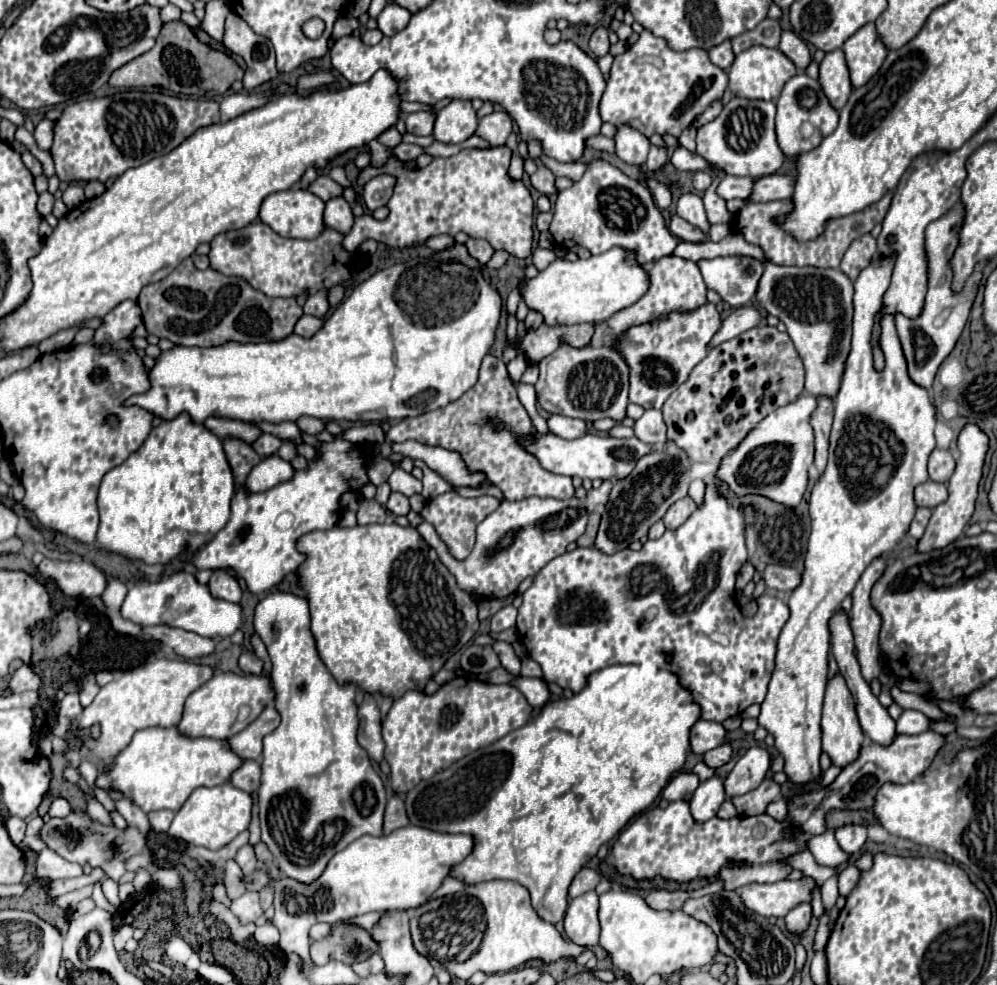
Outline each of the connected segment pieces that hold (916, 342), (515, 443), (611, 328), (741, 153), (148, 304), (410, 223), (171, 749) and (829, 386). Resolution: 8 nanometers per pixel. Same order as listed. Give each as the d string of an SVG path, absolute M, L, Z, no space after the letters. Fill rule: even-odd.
M957 204L951 212L947 212L937 222L931 222L927 226L925 248L927 248L927 262L929 262L929 292L925 298L925 308L917 320L909 320L901 314L895 316L897 334L899 334L899 340L903 346L903 356L907 360L907 368L909 368L909 378L925 390L931 388L939 364L951 354L951 350L969 318L969 308L975 298L975 288L977 288L977 282L981 280L981 264L979 264L959 294L953 294L953 290L951 290L953 272L951 272L949 260L959 244L957 232L959 232L961 220L963 220L963 206Z
M487 354L479 370L479 380L473 388L443 408L393 424L387 432L387 440L417 440L425 446L441 446L445 450L453 450L465 460L469 472L481 472L489 484L503 492L507 500L525 500L529 496L573 498L575 488L571 484L571 476L553 474L541 468L539 460L523 446L523 438L533 438L535 432L537 430L527 410L517 398L515 384L509 380L505 362L493 354ZM493 420L501 420L505 428L495 428Z
M673 254L663 256L649 270L649 292L645 292L645 296L641 296L641 300L637 300L637 304L631 304L629 308L615 312L609 320L595 324L595 334L593 334L591 344L587 344L585 348L573 348L573 346L561 342L553 354L545 356L545 360L541 360L537 364L539 380L535 384L535 390L537 390L539 406L543 410L547 410L549 414L563 414L563 416L571 416L571 418L581 418L585 422L593 422L599 418L611 418L615 422L623 422L627 416L627 404L629 404L629 366L625 364L625 360L621 360L621 354L617 352L617 340L631 326L663 320L665 316L669 316L669 312L693 312L701 304L707 304L707 286L703 282L703 276L701 276L697 264L691 260L673 256Z
M731 98L723 112L697 130L697 152L733 176L761 178L775 174L783 164L783 152L775 138L775 102Z
M185 258L167 278L147 284L137 304L141 308L143 324L149 334L155 334L157 338L167 338L173 344L183 346L219 346L227 340L235 342L271 342L281 340L293 332L295 322L301 318L303 308L297 304L297 298L269 298L263 292L257 292L245 278L239 276L225 276L213 268L197 270L193 266L191 258Z
M497 146L487 150L461 150L449 158L433 158L423 170L405 170L403 162L395 156L381 168L367 166L359 174L361 186L383 172L397 178L395 192L387 204L391 214L381 222L371 216L357 218L353 230L343 236L341 246L347 252L355 252L363 240L373 238L387 246L403 248L423 244L429 236L455 236L457 232L465 232L471 238L487 240L495 250L507 250L517 258L531 256L535 204L523 182L509 178L509 162L511 150L507 146Z
M145 728L133 734L129 746L125 746L115 758L109 770L101 770L95 778L95 786L109 792L129 796L145 812L153 810L179 810L189 794L199 786L219 786L229 782L233 770L243 760L229 750L225 740L213 738L187 738L177 728Z
M765 264L765 272L757 286L755 300L767 312L777 316L785 326L791 342L795 344L805 364L805 392L835 400L837 388L841 388L841 372L845 372L845 360L851 348L851 326L853 326L853 282L841 270L815 268L815 266L777 266Z

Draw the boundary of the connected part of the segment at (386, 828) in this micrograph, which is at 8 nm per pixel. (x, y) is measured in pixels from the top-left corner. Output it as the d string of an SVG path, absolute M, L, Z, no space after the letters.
M393 796L389 802L387 802L387 810L385 810L385 824L383 824L383 832L389 834L401 826L407 826L409 820L407 820L407 814L405 814L405 806L403 806L403 800L399 796Z

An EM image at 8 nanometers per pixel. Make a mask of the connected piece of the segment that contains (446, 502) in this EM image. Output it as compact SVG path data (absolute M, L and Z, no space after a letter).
M447 492L447 494L439 494L435 498L431 498L423 510L419 512L419 516L423 520L427 520L429 524L433 524L435 532L439 534L439 538L445 542L449 554L453 554L455 558L463 560L469 556L469 552L473 550L475 544L475 530L477 524L481 524L481 520L485 520L485 516L489 516L491 512L497 510L501 502L493 496L475 496L475 498L465 498L457 492Z

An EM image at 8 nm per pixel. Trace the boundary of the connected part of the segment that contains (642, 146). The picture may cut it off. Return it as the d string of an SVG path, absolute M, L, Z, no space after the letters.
M623 124L623 126L617 126L617 136L615 136L615 144L617 144L617 156L631 164L631 166L641 166L645 164L647 160L647 152L649 152L649 140L633 130L631 126Z

